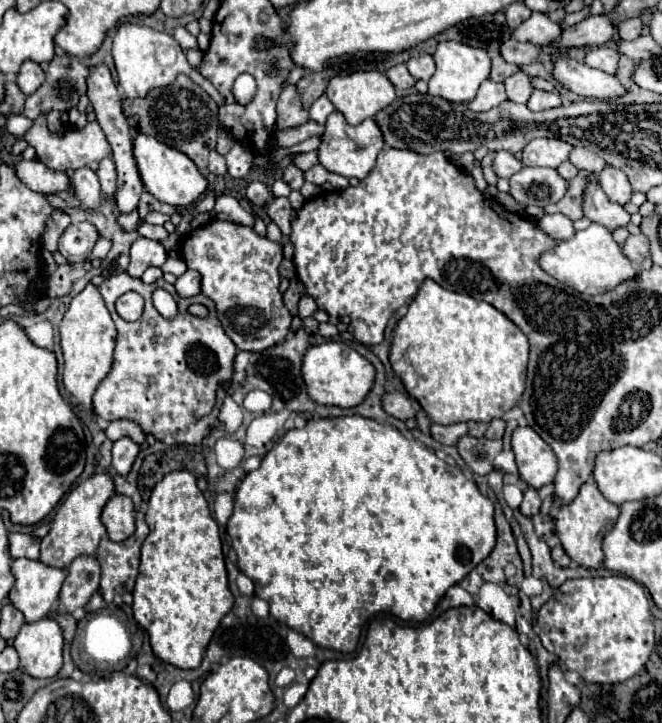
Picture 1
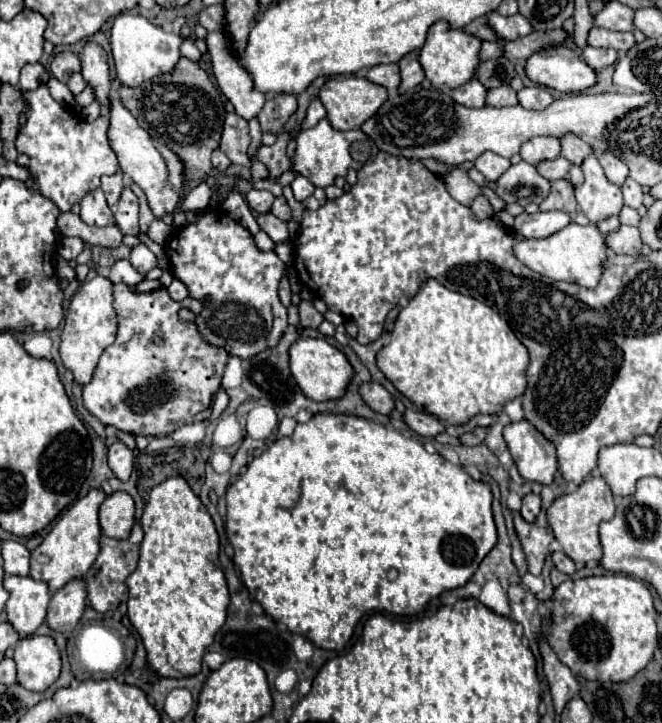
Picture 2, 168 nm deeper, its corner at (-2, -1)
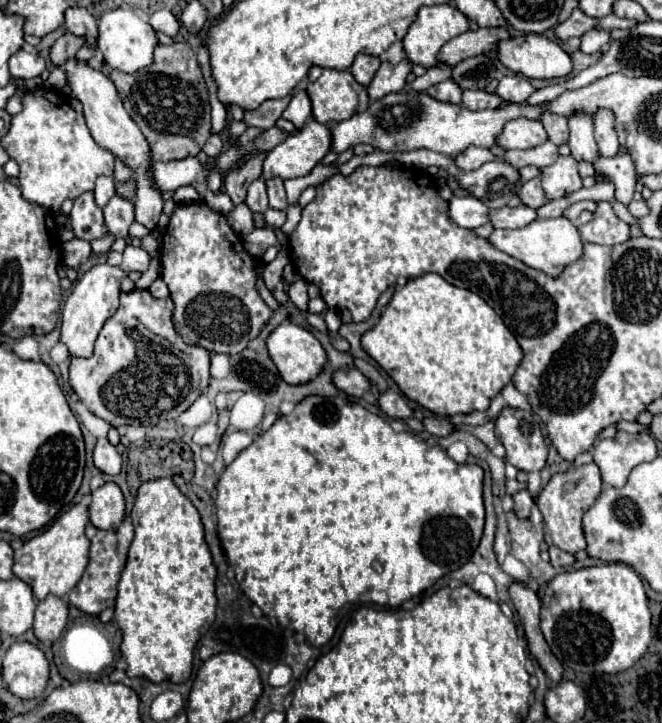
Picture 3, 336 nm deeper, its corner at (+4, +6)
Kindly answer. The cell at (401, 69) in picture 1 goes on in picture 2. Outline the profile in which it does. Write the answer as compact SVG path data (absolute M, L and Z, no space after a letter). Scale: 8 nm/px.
M389 63L389 65L375 65L365 73L365 79L369 79L375 85L381 85L387 89L390 96L399 95L398 87L401 83L399 77L399 67L397 63Z

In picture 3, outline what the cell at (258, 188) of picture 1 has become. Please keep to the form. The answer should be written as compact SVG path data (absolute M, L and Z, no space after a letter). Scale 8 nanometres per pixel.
M263 178L255 180L255 182L249 186L245 204L247 204L253 212L261 212L261 214L269 208L269 204L267 204L267 186L265 186L265 180L263 180Z

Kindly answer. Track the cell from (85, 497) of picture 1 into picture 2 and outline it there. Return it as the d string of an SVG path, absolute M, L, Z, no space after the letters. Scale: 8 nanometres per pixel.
M91 489L83 499L79 499L77 503L73 503L61 513L55 527L49 531L43 543L31 553L29 577L47 583L51 593L59 591L61 587L65 587L65 583L73 579L85 577L85 571L89 571L89 567L93 565L93 559L99 555L101 527L99 527L97 513L103 499L105 499L105 493L101 489Z

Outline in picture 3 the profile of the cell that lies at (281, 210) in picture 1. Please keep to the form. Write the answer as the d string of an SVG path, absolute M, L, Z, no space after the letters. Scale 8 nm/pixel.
M269 178L267 180L267 194L269 194L269 206L275 210L285 210L287 208L287 198L285 198L285 188L281 178Z

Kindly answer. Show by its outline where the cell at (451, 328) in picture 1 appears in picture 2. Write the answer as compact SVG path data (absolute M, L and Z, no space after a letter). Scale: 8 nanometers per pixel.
M429 279L409 305L399 311L389 345L377 353L377 367L397 387L397 391L419 409L443 419L449 425L467 423L477 413L495 415L507 401L523 395L527 387L527 365L527 347L521 345L511 327L491 307L473 297L449 291L435 279Z

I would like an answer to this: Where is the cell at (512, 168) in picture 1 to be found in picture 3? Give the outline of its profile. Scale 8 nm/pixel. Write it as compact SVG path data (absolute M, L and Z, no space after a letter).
M471 146L471 148L467 148L465 152L461 152L461 154L457 156L455 164L457 164L457 168L469 172L469 170L477 170L479 166L483 166L485 162L491 162L491 160L495 160L495 154L493 154L491 150Z

